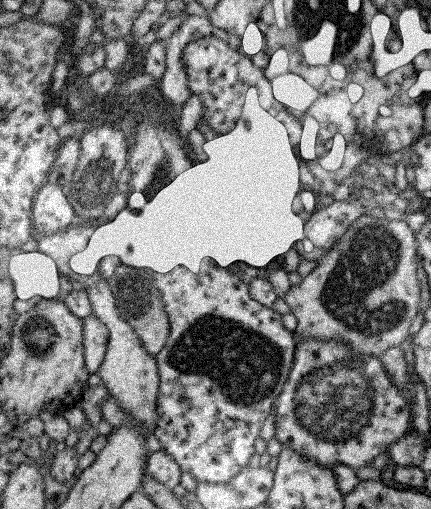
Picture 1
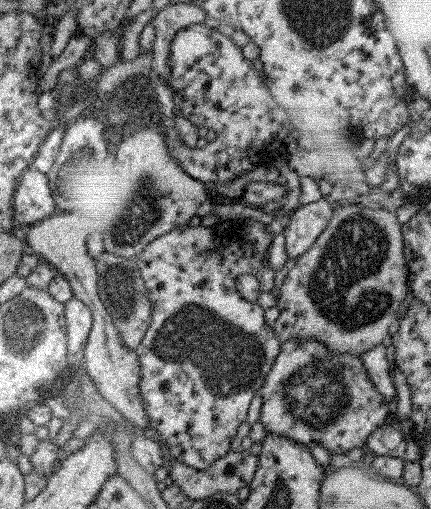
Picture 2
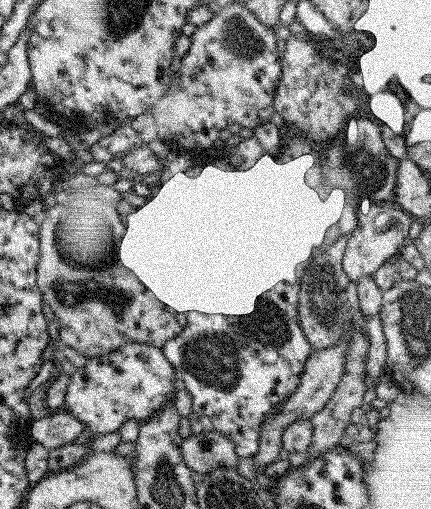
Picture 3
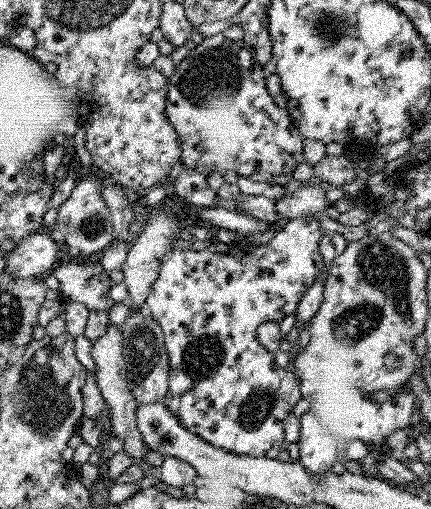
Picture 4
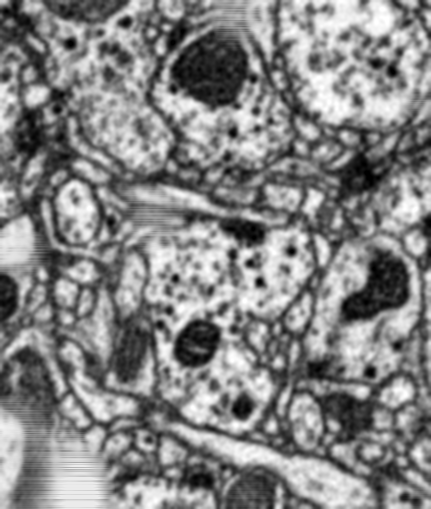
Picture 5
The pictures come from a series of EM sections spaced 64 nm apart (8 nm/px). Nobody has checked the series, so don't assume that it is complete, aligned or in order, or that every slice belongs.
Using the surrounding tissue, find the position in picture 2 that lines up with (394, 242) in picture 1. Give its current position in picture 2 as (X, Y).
(378, 234)

